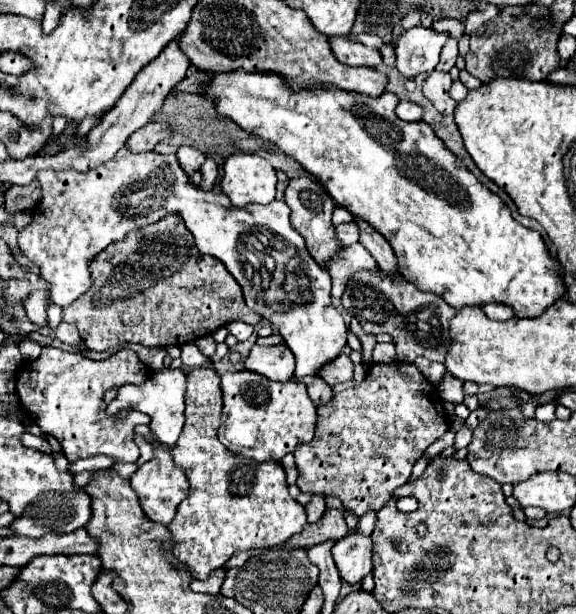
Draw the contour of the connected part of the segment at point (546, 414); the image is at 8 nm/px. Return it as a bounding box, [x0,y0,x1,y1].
[536,401,556,421]

